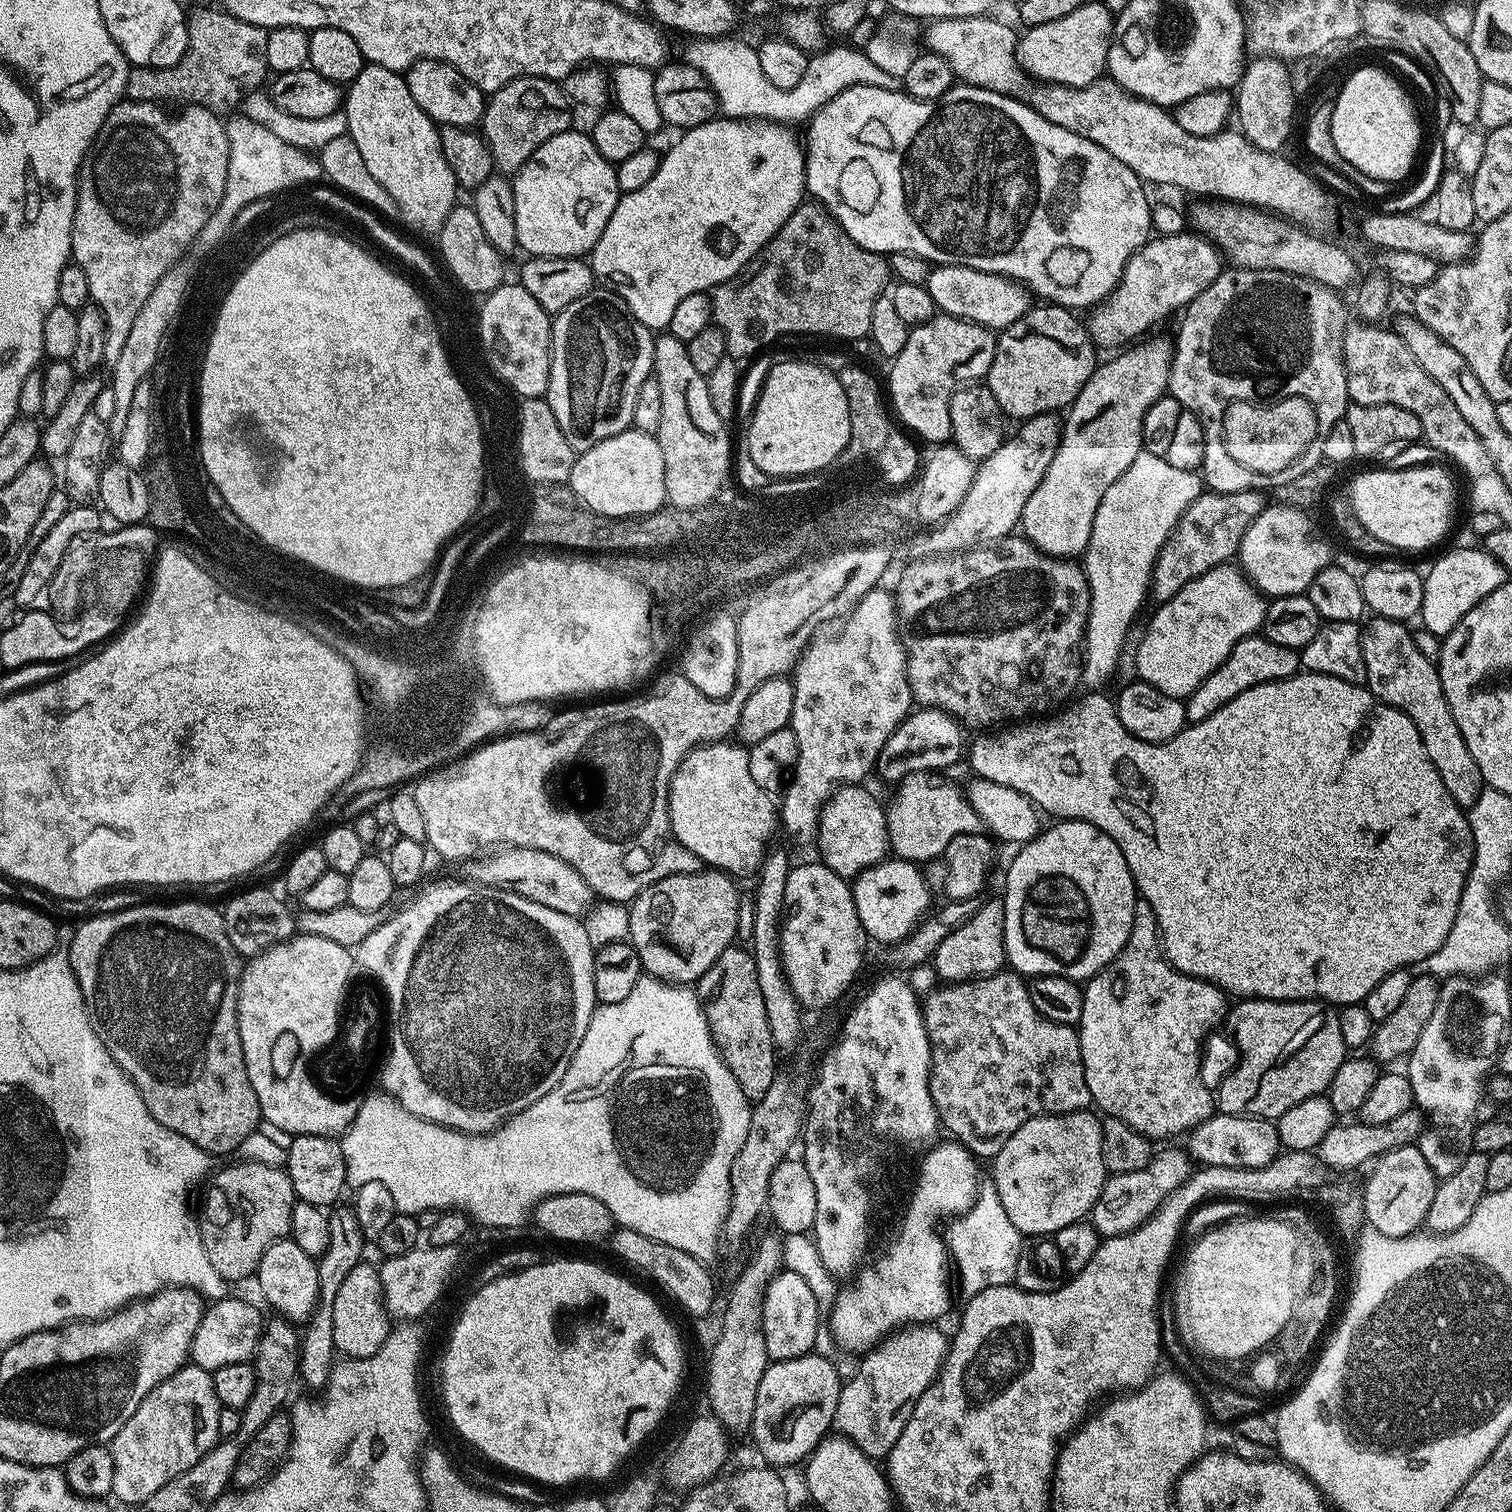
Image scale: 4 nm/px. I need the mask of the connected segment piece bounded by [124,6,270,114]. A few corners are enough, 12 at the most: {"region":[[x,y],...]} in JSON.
{"region":[[189,15],[173,68],[129,67],[124,96],[231,113],[269,75],[269,29]]}

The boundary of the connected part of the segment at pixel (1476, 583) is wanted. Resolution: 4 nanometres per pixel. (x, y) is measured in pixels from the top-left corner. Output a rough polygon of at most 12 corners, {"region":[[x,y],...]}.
{"region":[[1483,547],[1440,556],[1419,623],[1441,638],[1506,582]]}

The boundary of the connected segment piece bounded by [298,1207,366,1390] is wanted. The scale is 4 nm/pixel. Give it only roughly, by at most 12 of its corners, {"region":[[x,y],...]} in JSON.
{"region":[[351,1207],[328,1217],[316,1260],[316,1308],[300,1336],[298,1376],[323,1389],[338,1356],[334,1297],[362,1263],[366,1241]]}

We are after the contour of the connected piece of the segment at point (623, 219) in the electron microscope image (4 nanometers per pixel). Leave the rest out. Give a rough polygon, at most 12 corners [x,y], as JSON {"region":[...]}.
{"region":[[713,118],[623,193],[593,277],[653,330],[805,203],[791,127]]}

